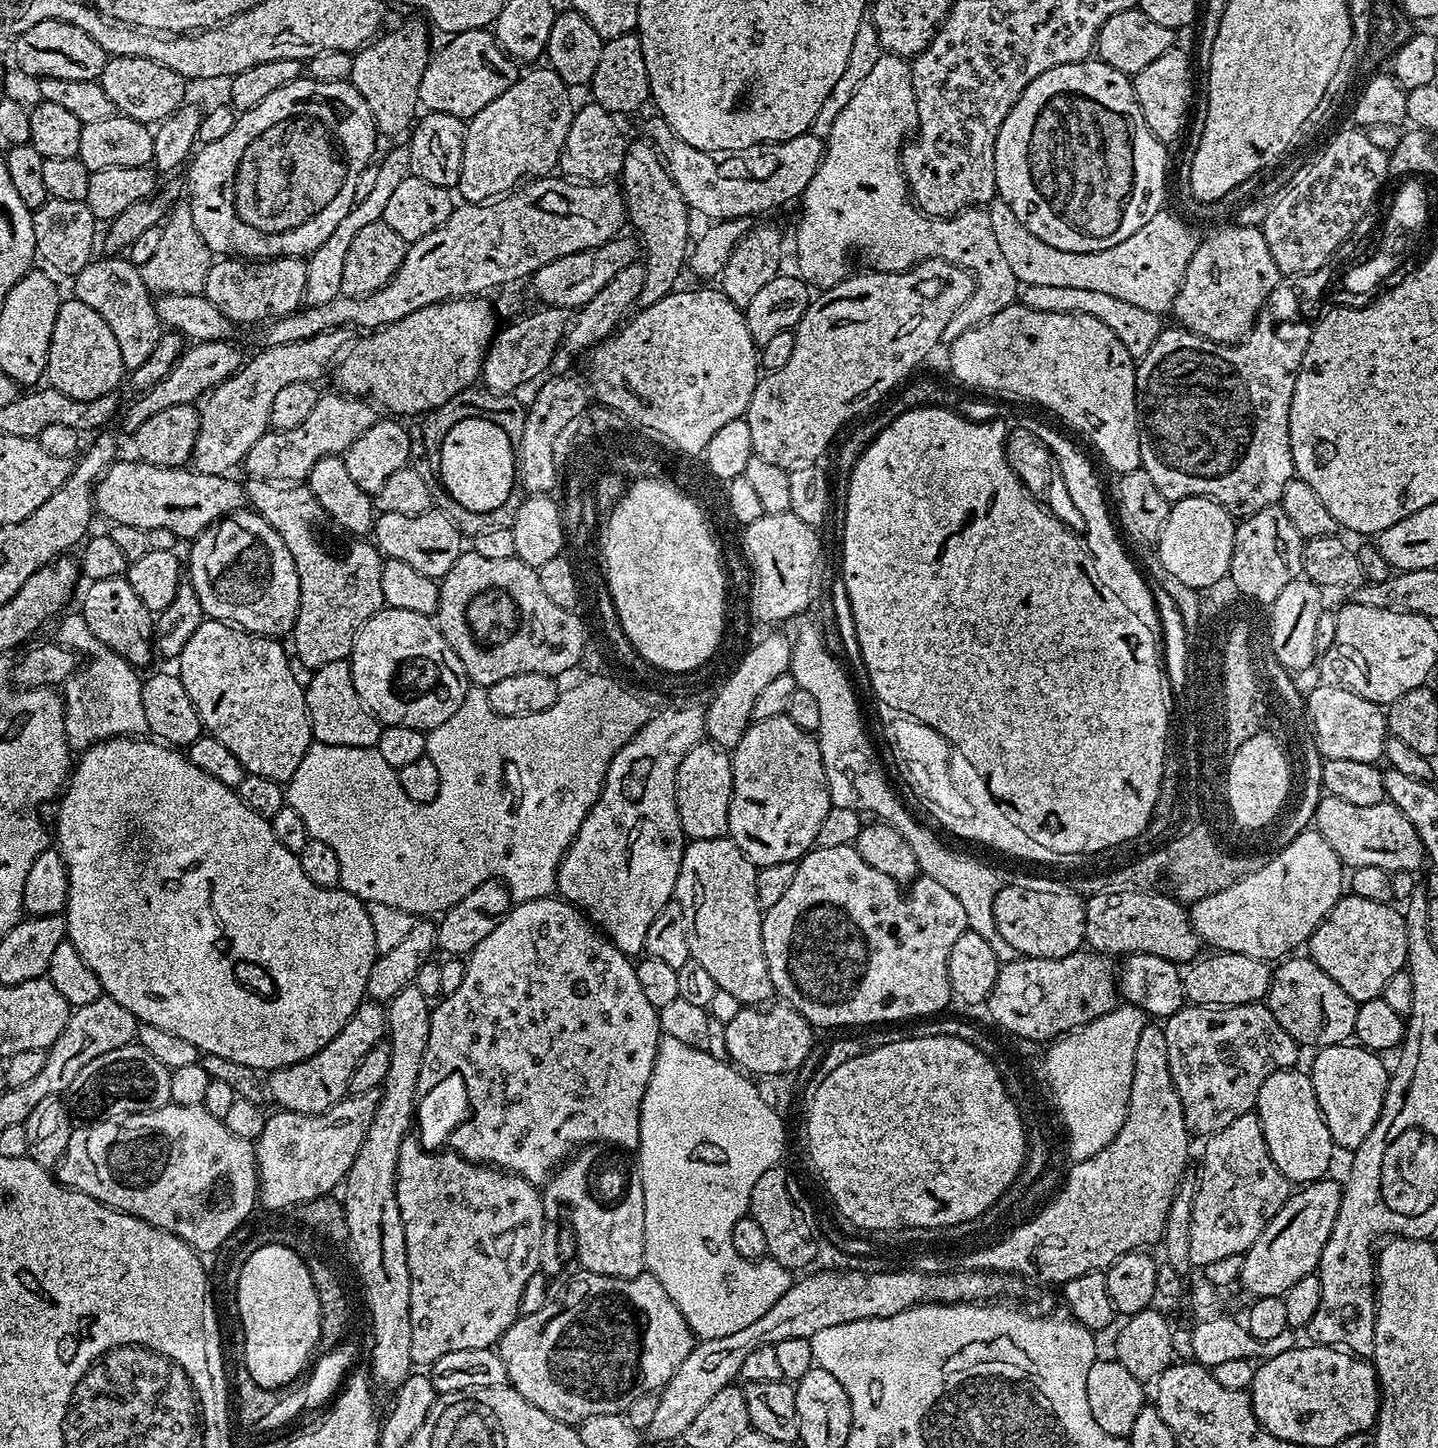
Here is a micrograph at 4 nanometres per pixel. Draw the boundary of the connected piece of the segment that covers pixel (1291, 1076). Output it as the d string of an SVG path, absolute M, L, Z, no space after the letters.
M1299 1067L1279 1068L1262 1082L1254 1109L1260 1118L1262 1134L1270 1150L1270 1158L1293 1185L1303 1186L1329 1175L1334 1145L1332 1135L1324 1121L1318 1098L1314 1094L1312 1077Z

